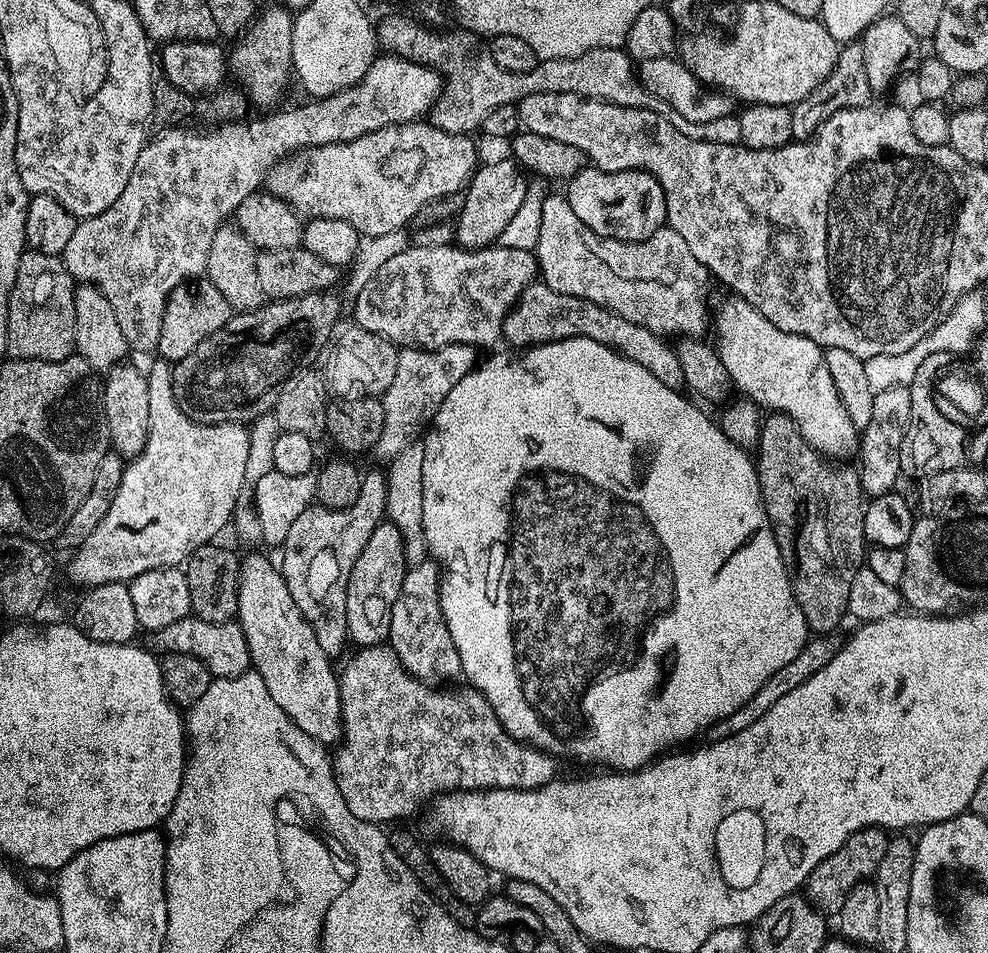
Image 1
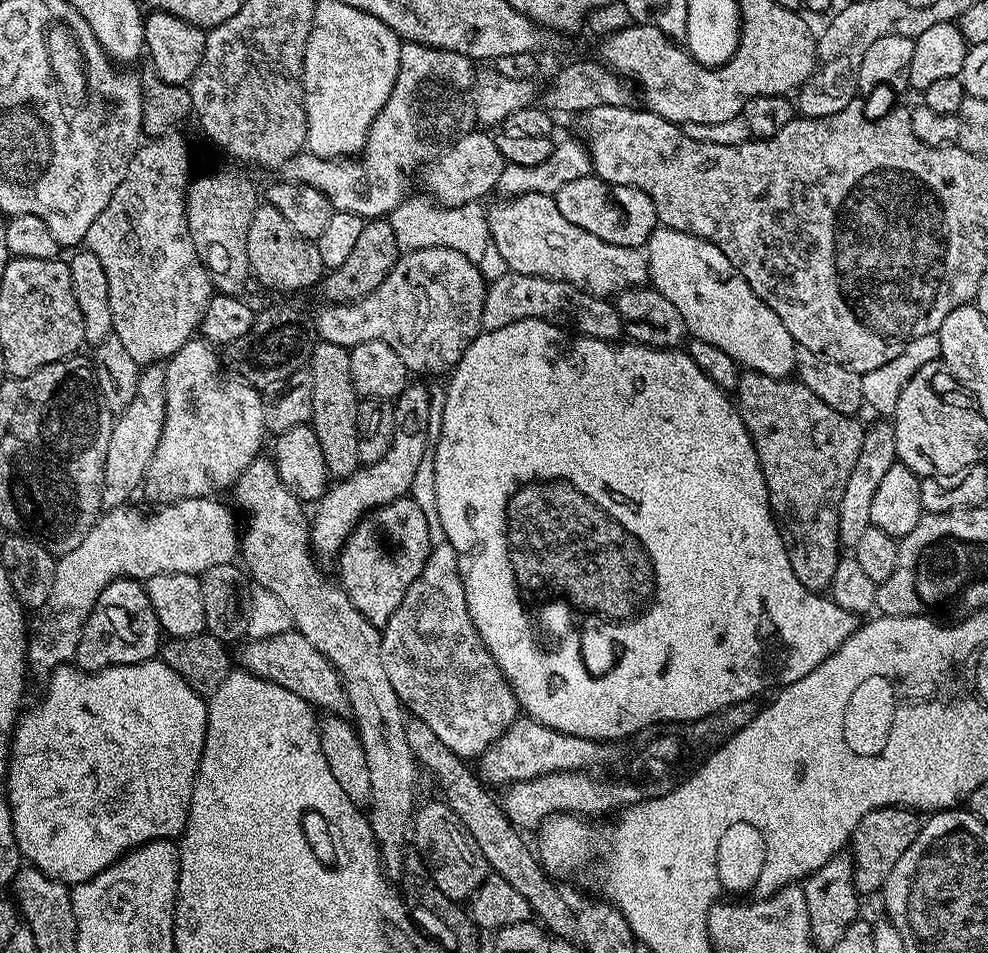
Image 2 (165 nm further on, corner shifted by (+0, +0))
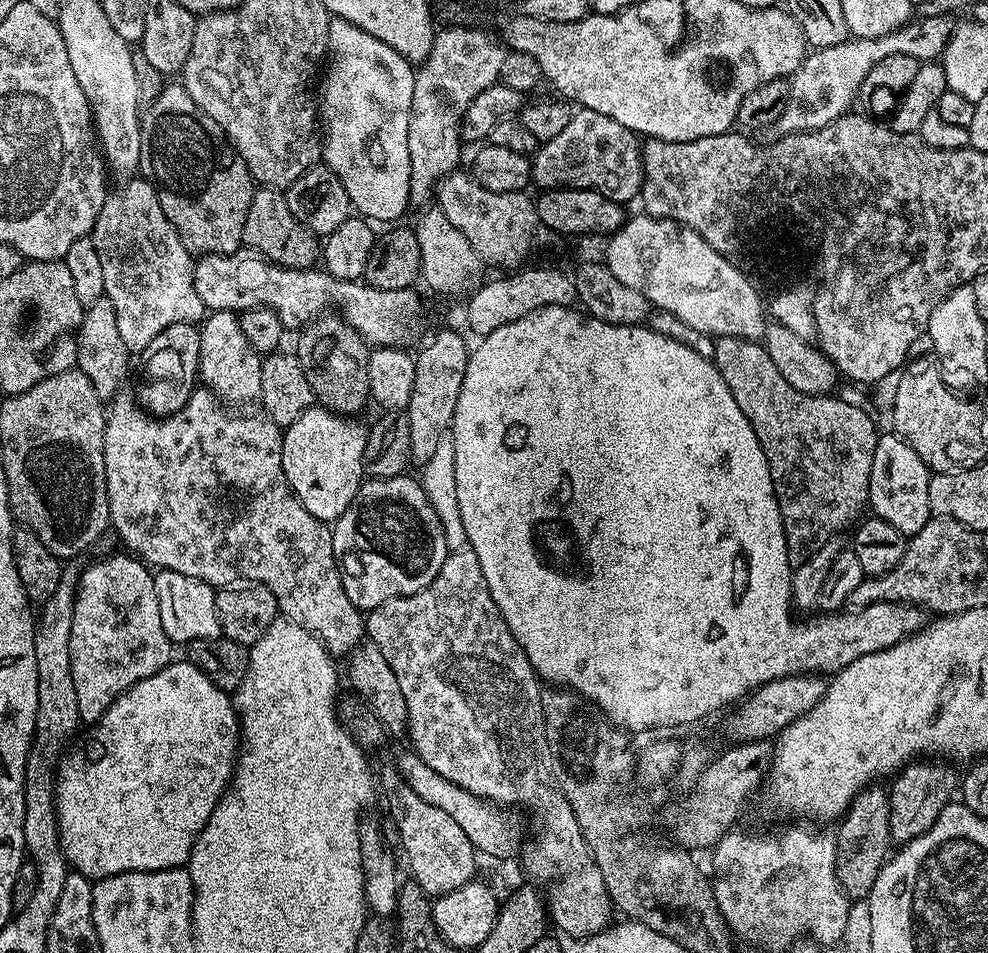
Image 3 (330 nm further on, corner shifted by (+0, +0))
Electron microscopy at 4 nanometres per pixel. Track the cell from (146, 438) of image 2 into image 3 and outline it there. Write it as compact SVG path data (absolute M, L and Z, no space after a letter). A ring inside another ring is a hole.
M174 322L174 326L166 326L162 334L155 336L139 353L138 360L144 365L140 368L140 376L144 381L138 391L138 403L151 416L171 416L172 413L182 410L186 402L198 387L200 380L200 351L202 338L196 324Z

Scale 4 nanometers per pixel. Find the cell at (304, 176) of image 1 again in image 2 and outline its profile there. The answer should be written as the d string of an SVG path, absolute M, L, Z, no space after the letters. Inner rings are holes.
M473 130L459 136L440 159L433 160L423 169L423 191L436 203L443 204L445 208L474 204L483 201L483 196L496 188L498 174L502 174L505 163L502 154L498 154L495 139L484 132L487 131Z

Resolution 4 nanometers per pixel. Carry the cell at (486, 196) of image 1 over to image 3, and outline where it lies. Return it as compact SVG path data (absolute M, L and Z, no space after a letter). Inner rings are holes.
M589 108L573 111L570 122L566 122L566 130L543 141L531 162L531 183L537 184L537 189L585 188L621 206L627 205L627 200L635 201L644 184L644 154L636 133L614 122L614 118L606 118L606 114Z

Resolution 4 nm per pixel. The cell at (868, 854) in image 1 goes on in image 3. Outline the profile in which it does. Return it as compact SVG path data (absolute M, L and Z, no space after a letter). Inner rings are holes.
M920 758L904 765L888 788L890 798L890 834L892 844L899 846L909 844L914 838L926 834L934 822L938 822L938 814L957 795L958 772L948 762L936 758ZM897 779L897 780L896 780ZM896 780L896 781L895 781ZM953 795L953 796L952 796Z

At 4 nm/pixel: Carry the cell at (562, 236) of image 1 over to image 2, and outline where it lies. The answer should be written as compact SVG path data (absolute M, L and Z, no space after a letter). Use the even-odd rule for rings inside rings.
M555 195L500 198L493 208L487 209L486 215L491 247L504 259L503 267L509 272L570 282L583 292L605 298L649 283L648 257L640 248L614 246L594 238L590 230L574 226L559 212Z

